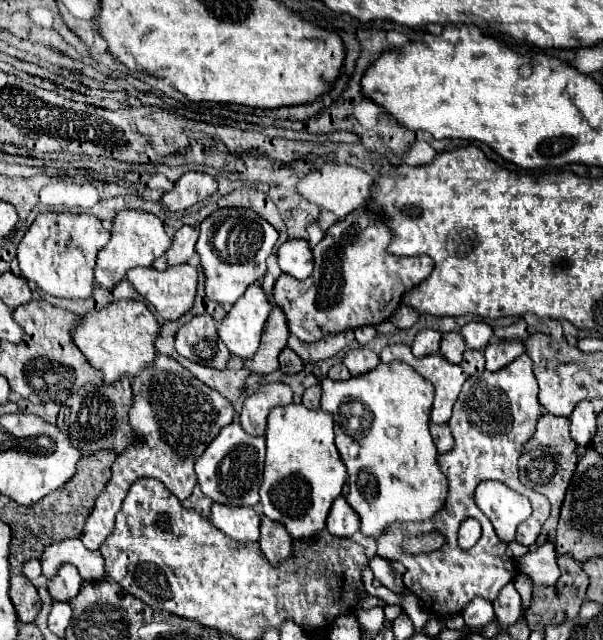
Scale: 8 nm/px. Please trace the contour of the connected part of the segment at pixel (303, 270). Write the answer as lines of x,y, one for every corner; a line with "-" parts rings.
288,240
284,242
278,252
278,266
284,274
294,276
296,280
306,280
314,268
312,250
306,240

